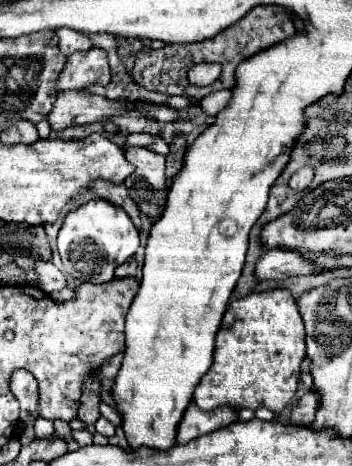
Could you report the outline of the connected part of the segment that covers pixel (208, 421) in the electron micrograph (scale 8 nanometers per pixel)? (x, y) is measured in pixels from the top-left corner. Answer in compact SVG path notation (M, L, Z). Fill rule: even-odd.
M190 403L186 413L184 413L184 419L178 427L178 445L184 445L184 443L190 443L192 439L198 439L206 433L212 433L212 431L218 431L230 423L238 421L238 411L236 409L228 409L228 407L222 407L222 409L214 409L210 413L198 409L196 403Z

